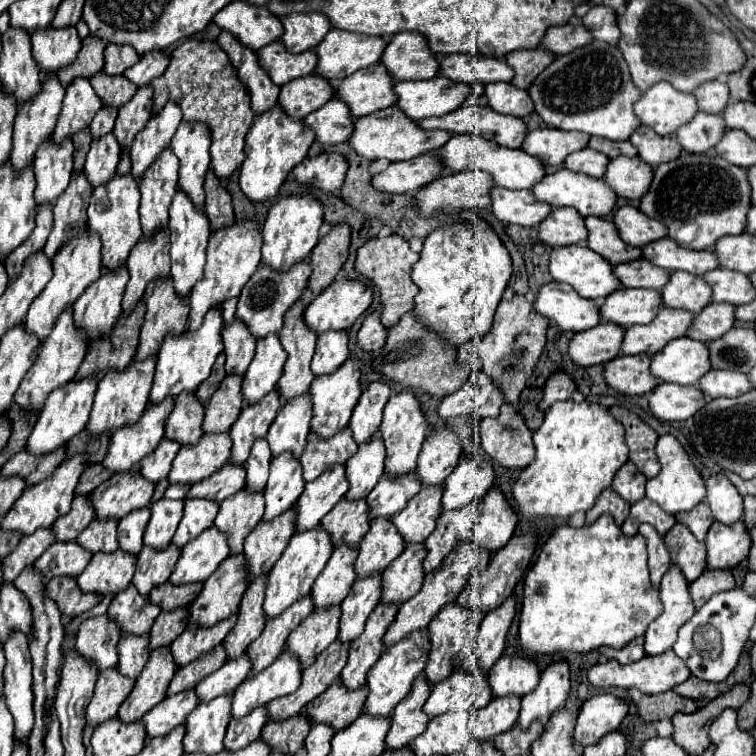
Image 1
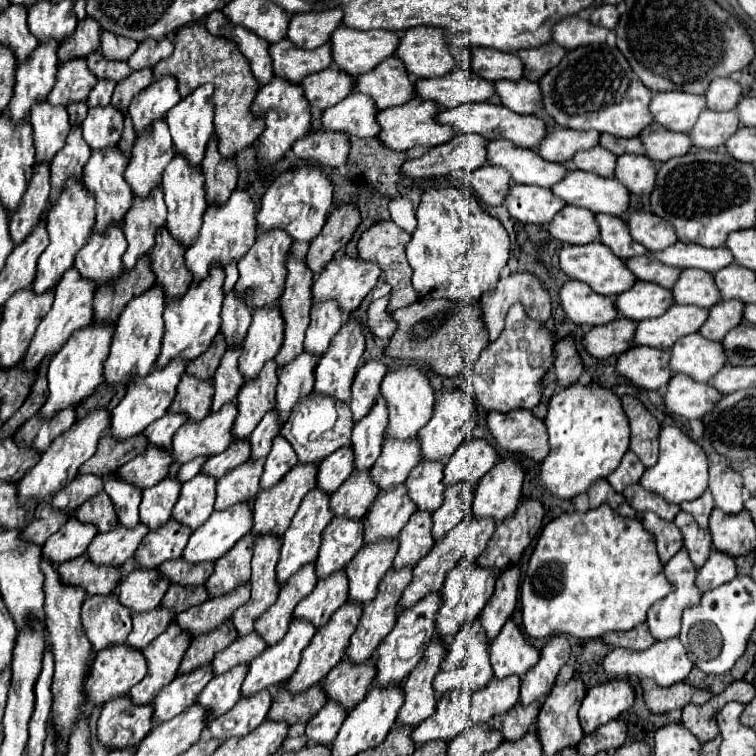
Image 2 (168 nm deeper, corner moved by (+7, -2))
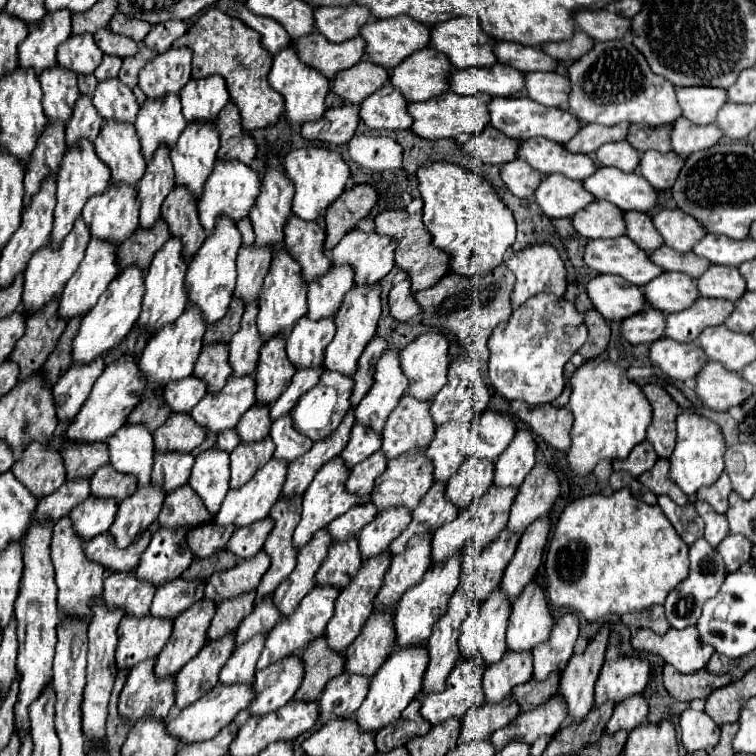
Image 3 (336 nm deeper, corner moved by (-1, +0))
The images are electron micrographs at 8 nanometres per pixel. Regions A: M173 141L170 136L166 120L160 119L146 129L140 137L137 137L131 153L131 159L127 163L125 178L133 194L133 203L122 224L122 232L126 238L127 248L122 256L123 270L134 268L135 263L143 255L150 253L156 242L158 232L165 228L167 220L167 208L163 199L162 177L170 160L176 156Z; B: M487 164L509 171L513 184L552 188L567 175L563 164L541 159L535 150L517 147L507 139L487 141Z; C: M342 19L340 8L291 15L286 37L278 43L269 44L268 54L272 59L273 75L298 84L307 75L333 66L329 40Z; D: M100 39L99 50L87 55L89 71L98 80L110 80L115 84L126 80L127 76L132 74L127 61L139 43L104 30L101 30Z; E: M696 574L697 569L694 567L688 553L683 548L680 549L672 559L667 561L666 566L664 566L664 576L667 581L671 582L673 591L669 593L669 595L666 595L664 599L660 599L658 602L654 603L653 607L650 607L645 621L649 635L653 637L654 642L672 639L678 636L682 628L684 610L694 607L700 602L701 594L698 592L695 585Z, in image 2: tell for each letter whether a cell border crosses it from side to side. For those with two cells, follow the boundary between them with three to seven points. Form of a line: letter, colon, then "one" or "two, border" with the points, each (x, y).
A: two, border (160, 188), (155, 188), (143, 198), (133, 198)
B: one
C: two, border (284, 38), (287, 38), (296, 46), (306, 49), (311, 49), (324, 43), (328, 44)
D: two, border (99, 50), (108, 59), (126, 62)
E: one

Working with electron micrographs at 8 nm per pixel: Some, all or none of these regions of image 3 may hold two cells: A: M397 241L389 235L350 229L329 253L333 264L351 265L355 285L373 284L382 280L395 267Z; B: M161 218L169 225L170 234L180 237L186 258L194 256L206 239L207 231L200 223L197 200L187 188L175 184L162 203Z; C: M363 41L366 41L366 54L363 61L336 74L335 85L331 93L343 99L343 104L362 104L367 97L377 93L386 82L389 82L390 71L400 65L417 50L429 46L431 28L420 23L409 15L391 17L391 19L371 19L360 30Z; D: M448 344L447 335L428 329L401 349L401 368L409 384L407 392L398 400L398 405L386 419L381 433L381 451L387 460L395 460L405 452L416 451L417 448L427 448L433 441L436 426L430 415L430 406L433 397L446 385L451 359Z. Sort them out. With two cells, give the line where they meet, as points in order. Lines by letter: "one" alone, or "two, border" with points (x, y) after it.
A: one
B: one
C: two, border (365, 59), (371, 60), (390, 70)
D: two, border (406, 392), (416, 399), (431, 400)

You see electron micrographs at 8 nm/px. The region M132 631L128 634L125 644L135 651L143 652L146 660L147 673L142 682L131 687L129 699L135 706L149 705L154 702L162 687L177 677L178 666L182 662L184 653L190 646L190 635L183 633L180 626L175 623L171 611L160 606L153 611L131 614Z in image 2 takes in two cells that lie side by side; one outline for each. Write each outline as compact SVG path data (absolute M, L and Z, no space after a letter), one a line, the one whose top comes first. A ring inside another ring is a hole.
M160 606L153 611L131 614L132 631L128 634L125 644L135 651L144 652L146 647L158 638L174 620L171 611Z
M173 620L166 631L146 647L143 654L147 673L142 682L129 691L129 699L135 706L152 704L162 687L177 677L178 666L190 642L190 635L183 633Z

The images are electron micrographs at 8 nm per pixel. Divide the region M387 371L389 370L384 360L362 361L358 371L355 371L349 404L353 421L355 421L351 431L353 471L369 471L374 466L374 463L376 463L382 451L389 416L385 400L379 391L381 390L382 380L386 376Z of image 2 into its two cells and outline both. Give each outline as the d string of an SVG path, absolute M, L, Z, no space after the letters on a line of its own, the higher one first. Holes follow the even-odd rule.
M371 360L363 362L355 371L355 379L351 387L350 409L353 421L357 422L370 413L371 407L374 407L379 392L381 390L382 380L389 371L385 361Z
M378 396L370 413L354 422L351 431L353 471L369 471L374 466L382 451L388 420L385 400Z

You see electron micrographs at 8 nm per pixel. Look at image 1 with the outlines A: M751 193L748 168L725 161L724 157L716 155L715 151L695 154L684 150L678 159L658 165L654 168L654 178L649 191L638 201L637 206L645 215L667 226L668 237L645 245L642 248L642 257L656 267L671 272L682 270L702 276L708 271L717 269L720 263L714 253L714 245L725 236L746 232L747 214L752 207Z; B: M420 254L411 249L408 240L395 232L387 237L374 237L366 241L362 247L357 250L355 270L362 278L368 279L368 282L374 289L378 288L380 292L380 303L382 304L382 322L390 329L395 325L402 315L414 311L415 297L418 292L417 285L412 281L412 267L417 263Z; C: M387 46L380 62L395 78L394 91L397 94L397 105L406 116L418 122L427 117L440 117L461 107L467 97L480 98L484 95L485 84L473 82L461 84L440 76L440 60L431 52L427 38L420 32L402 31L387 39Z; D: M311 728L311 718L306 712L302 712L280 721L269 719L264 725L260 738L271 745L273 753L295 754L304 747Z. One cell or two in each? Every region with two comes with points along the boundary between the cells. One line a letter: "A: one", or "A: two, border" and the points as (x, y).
A: two, border (668, 237), (688, 248), (712, 249)
B: one
C: two, border (439, 74), (437, 73), (425, 79), (409, 79), (395, 82)
D: one

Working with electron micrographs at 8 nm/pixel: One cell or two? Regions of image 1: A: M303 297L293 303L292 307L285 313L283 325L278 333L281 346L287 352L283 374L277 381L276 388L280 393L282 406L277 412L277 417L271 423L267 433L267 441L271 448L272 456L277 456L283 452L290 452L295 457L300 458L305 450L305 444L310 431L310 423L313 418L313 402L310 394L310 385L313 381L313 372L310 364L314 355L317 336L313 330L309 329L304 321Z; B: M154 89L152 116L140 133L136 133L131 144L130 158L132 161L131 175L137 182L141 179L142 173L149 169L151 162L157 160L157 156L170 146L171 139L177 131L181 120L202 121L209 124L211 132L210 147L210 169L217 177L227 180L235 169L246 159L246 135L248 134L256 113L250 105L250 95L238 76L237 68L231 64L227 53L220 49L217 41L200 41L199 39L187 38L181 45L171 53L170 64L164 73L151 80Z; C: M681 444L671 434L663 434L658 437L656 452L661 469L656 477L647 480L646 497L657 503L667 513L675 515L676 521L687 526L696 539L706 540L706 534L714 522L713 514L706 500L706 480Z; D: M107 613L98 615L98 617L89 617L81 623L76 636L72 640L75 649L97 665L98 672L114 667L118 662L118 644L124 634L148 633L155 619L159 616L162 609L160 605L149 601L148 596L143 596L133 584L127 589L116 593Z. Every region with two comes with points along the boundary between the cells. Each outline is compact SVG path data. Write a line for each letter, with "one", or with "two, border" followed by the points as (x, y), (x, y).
A: two, border (309, 391), (306, 390), (282, 402)
B: two, border (152, 114), (172, 99), (180, 107), (183, 119)
C: two, border (705, 500), (701, 500), (688, 510), (682, 510), (674, 514)
D: two, border (107, 612), (108, 616), (120, 626), (123, 634)

